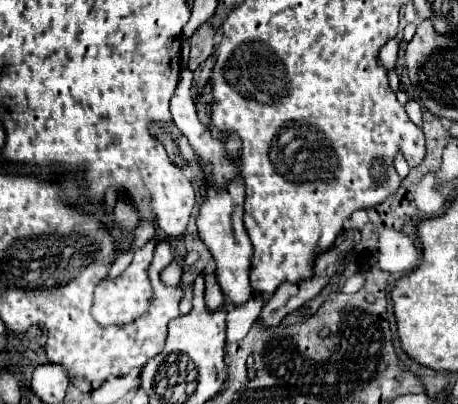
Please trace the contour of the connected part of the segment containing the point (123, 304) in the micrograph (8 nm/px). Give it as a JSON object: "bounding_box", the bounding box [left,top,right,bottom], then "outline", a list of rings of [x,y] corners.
{"bounding_box":[93,240,155,326],"outline":[[[149,240],[143,248],[139,248],[133,256],[133,262],[129,264],[129,268],[113,278],[113,280],[103,280],[97,288],[95,288],[95,296],[93,296],[93,318],[95,322],[99,322],[101,326],[123,326],[129,322],[135,322],[141,314],[147,312],[151,298],[153,298],[153,288],[149,282],[149,264],[153,258],[153,248],[155,248],[155,240]]]}

